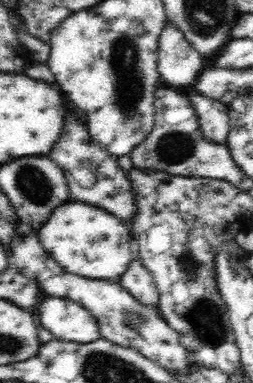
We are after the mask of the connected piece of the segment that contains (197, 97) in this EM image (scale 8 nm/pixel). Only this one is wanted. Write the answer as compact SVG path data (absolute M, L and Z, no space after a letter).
M188 91L188 97L197 113L203 137L215 143L225 143L231 130L228 105L194 91Z

